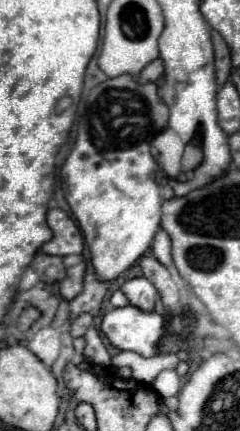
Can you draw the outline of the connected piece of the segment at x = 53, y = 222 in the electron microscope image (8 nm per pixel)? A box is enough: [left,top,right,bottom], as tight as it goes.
[41,208,83,256]

